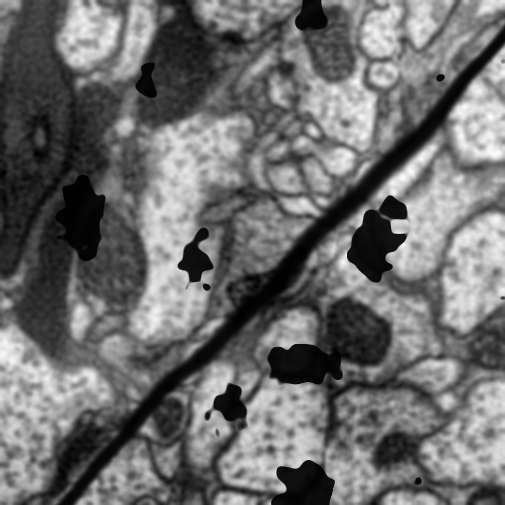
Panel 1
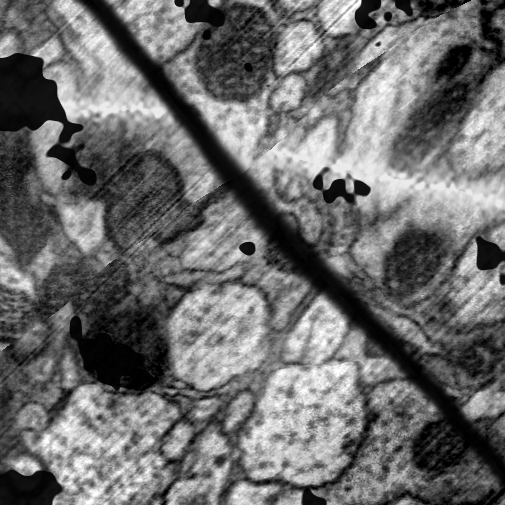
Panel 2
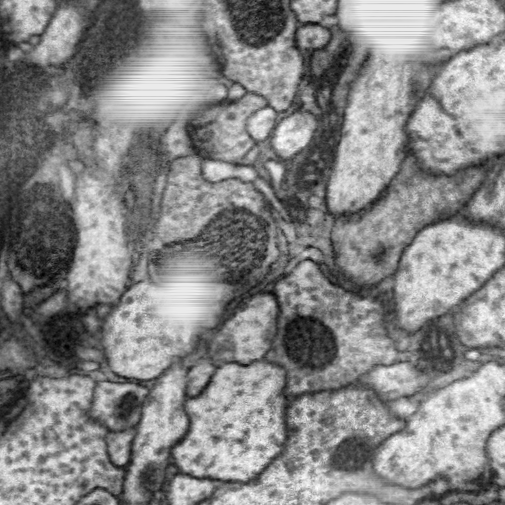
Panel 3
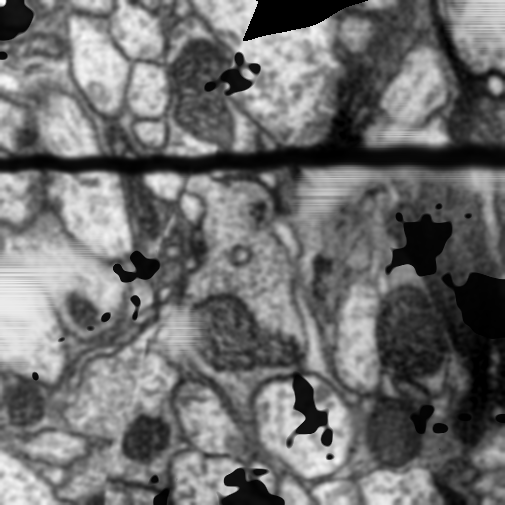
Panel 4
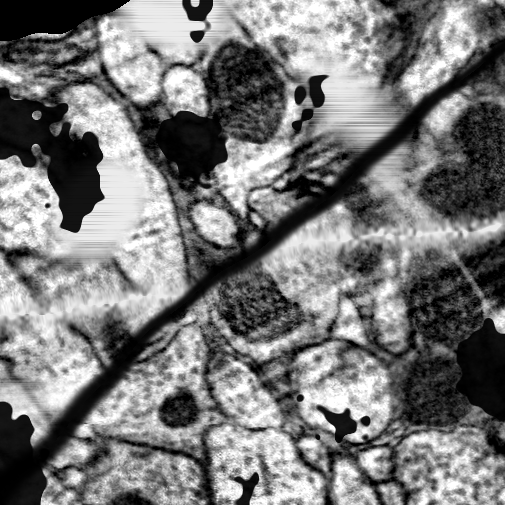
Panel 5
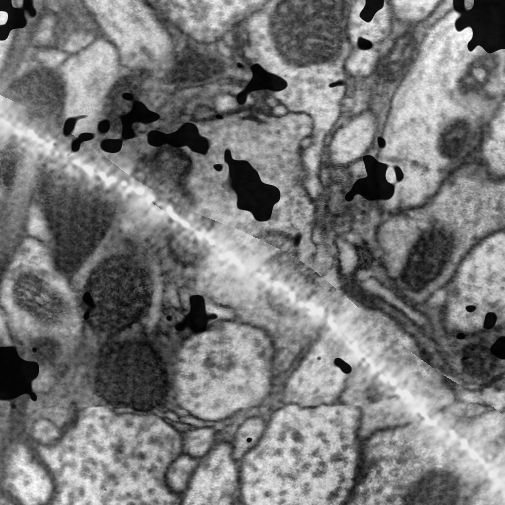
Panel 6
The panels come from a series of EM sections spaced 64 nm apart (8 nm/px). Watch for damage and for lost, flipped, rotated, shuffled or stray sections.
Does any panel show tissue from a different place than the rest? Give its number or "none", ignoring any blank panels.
none

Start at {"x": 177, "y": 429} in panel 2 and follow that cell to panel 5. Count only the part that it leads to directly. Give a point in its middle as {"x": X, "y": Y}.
{"x": 392, "y": 494}

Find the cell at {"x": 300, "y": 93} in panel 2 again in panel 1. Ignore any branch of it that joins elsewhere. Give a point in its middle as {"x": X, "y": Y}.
{"x": 381, "y": 75}

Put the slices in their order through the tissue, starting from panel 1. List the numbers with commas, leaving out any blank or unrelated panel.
1, 3, 4, 5, 6, 2

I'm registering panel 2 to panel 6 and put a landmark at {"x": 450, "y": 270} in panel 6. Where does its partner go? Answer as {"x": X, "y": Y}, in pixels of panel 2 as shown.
{"x": 435, "y": 280}

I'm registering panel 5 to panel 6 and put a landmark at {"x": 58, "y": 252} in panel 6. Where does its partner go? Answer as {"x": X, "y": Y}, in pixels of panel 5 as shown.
{"x": 498, "y": 263}

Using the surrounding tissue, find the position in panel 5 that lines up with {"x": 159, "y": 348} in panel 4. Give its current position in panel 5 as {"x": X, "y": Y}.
{"x": 192, "y": 326}

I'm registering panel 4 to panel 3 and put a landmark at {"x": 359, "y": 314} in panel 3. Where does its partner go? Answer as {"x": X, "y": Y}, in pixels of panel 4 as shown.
{"x": 107, "y": 375}

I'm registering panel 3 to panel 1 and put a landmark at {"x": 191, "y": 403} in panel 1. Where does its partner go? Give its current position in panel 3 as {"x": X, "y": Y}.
{"x": 146, "y": 395}

